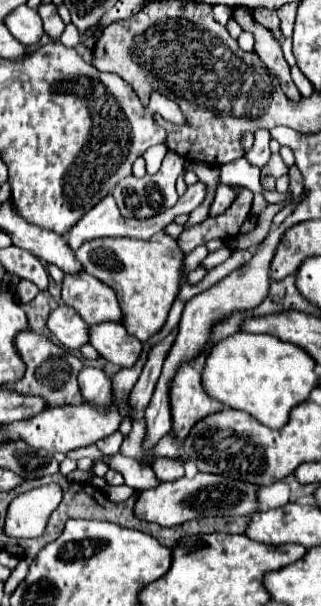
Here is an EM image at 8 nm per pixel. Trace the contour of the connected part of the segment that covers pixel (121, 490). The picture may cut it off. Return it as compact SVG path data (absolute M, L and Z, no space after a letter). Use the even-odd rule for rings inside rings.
M107 485L105 495L107 495L109 501L121 503L121 501L127 501L133 495L133 489L127 487L127 485Z

